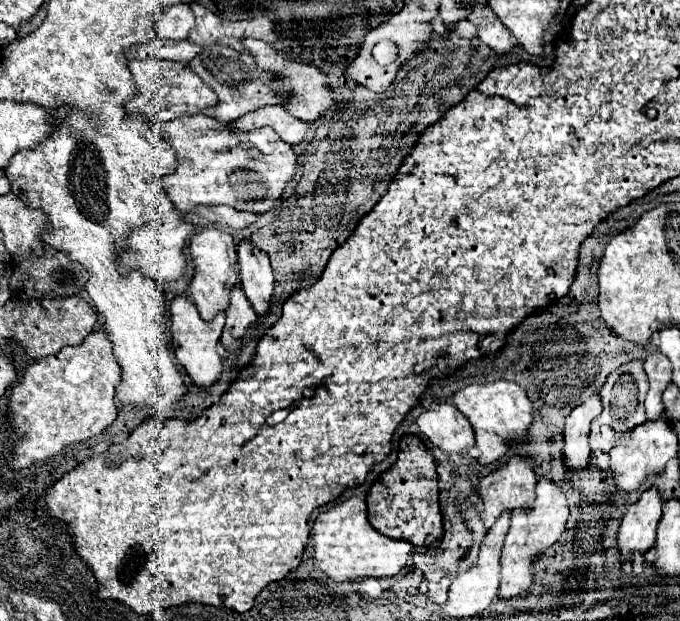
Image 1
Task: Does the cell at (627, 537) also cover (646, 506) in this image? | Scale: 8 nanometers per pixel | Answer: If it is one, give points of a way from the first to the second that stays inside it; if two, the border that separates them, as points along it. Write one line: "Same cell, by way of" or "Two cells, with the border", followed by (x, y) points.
Same cell, by way of (643, 527)

